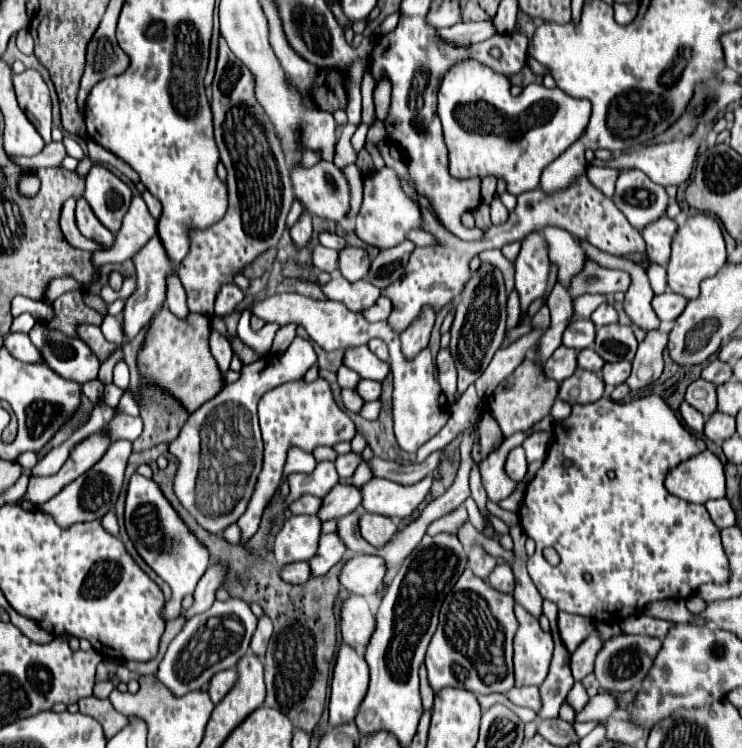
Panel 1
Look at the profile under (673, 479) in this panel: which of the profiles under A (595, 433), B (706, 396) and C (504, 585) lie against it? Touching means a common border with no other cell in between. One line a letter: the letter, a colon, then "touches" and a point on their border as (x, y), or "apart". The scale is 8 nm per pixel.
A: touches (675, 494)
B: apart
C: apart

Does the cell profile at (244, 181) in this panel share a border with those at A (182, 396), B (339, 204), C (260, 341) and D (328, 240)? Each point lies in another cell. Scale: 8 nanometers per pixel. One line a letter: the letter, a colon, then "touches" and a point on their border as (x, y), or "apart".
A: touches (200, 314)
B: touches (291, 181)
C: apart
D: apart

